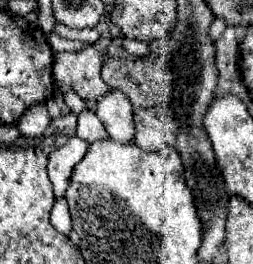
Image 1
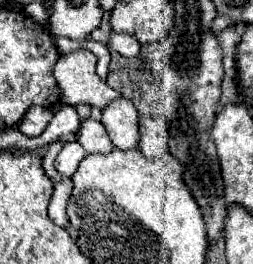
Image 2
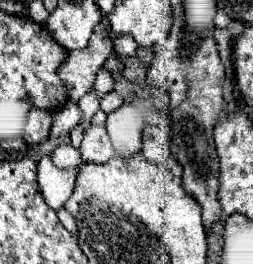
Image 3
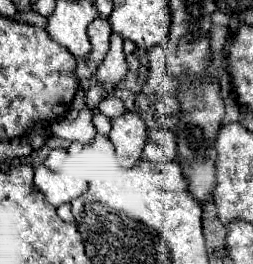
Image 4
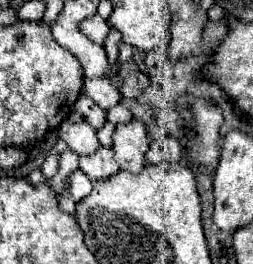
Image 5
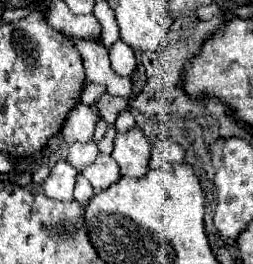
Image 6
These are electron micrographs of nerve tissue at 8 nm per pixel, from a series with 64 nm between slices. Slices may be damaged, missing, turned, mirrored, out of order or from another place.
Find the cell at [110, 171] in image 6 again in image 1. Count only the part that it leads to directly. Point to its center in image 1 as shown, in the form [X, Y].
[90, 128]

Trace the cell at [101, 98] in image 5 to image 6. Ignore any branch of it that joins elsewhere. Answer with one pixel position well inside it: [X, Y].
[111, 107]

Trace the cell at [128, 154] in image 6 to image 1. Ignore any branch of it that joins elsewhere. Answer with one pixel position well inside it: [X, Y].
[116, 111]

